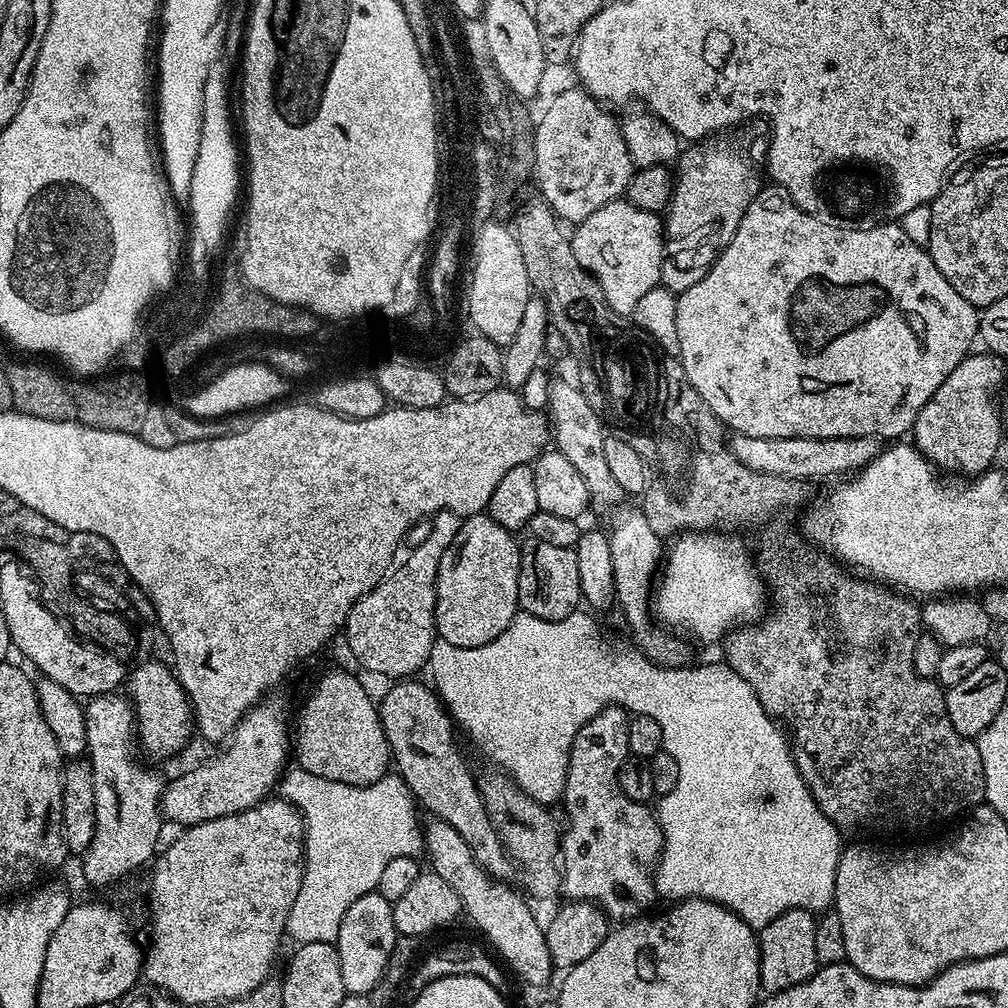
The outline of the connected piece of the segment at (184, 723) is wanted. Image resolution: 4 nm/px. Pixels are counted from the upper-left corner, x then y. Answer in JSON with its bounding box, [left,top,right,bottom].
[126,658,194,756]

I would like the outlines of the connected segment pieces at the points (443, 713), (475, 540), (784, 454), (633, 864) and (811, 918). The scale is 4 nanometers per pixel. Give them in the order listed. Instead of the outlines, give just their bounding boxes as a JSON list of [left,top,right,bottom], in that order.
[[378,678,514,878],[436,514,520,648],[730,435,882,480],[560,707,664,922],[759,908,818,994]]

